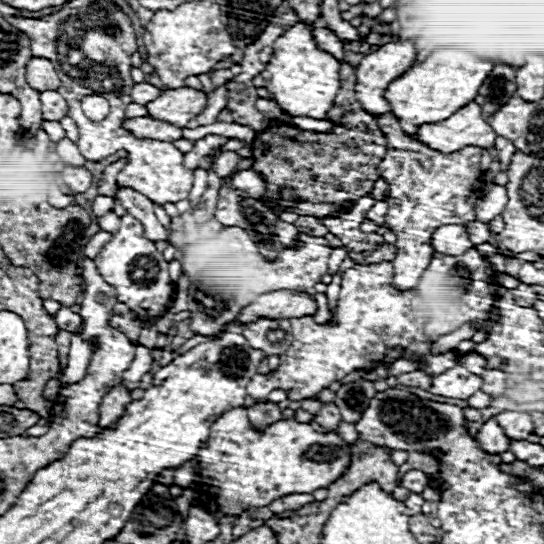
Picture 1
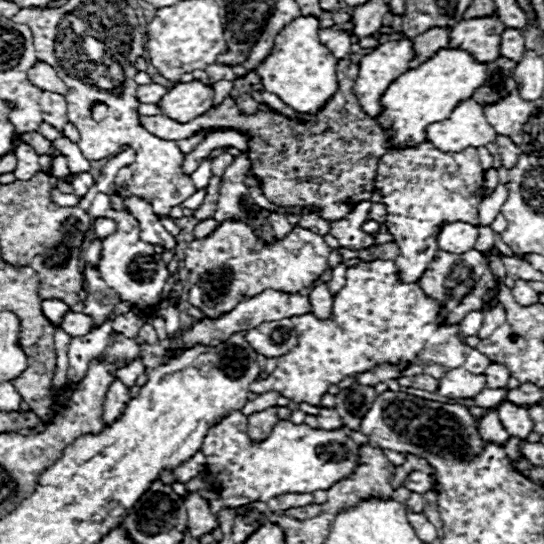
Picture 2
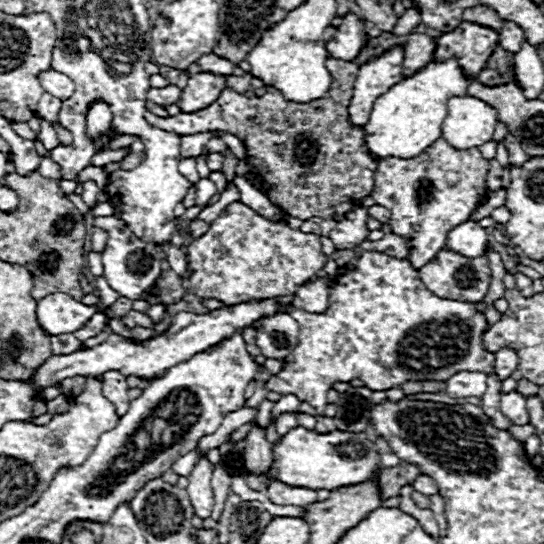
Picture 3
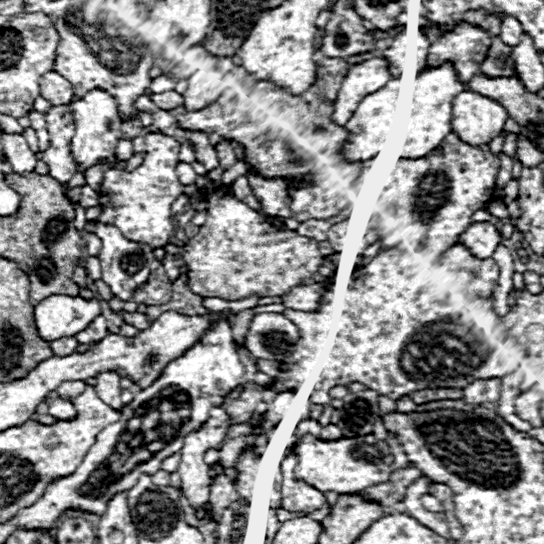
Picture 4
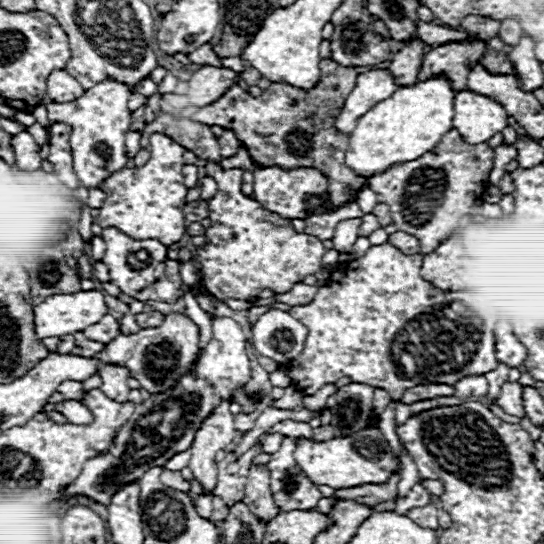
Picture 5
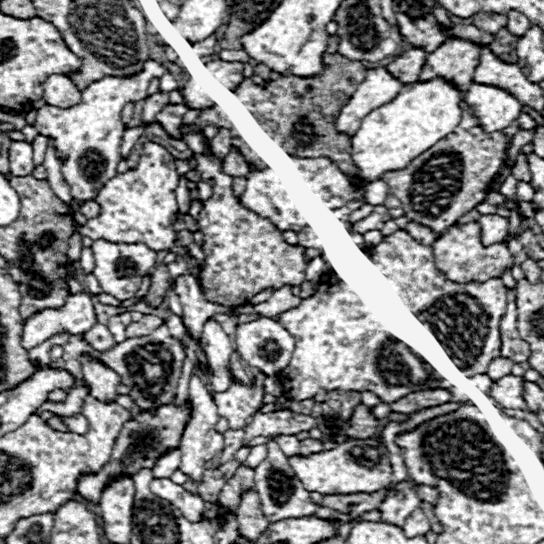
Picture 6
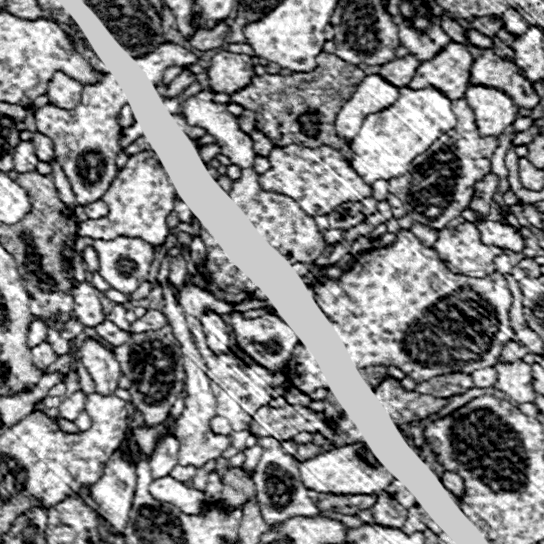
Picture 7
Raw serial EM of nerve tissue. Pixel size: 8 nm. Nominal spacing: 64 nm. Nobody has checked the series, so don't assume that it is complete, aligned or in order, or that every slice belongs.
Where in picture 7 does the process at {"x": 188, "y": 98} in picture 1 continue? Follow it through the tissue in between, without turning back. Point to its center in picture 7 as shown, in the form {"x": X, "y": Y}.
{"x": 230, "y": 72}

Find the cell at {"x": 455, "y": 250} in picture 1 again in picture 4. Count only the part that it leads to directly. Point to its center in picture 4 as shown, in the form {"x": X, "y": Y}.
{"x": 481, "y": 239}

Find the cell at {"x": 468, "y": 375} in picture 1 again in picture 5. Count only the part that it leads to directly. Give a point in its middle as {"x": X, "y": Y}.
{"x": 473, "y": 386}

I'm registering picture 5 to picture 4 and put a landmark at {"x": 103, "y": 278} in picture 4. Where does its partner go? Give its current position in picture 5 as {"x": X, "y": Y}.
{"x": 107, "y": 277}

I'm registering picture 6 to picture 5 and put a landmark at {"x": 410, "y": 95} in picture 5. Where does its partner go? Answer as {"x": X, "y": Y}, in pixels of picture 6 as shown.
{"x": 419, "y": 88}

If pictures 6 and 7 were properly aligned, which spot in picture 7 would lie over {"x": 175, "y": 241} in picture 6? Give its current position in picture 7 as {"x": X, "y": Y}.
{"x": 173, "y": 241}

